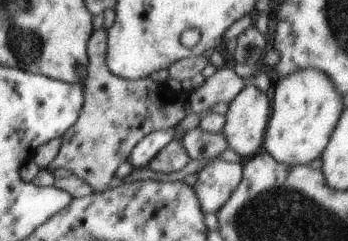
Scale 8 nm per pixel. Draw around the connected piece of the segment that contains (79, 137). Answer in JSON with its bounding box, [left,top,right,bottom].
[46,28,247,192]

